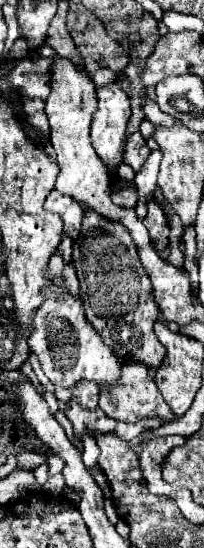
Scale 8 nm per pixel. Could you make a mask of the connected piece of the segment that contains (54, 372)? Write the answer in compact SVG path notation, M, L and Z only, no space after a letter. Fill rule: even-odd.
M49 268L45 270L45 278L49 278L49 286L45 286L45 302L33 312L29 336L29 348L37 354L45 376L63 388L71 388L83 378L95 382L99 388L113 384L119 378L119 358L105 346L105 342L101 342L101 334L85 318L81 298L73 296L67 286L57 286L55 274Z

